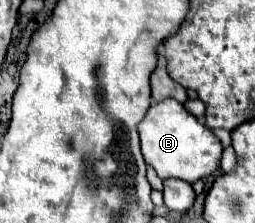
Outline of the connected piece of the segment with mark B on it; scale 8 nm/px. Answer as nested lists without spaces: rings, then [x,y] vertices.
[[[167,98],[157,104],[151,104],[145,118],[137,126],[141,138],[141,152],[149,166],[155,168],[161,180],[165,178],[181,178],[189,184],[213,174],[219,166],[223,146],[219,138],[201,124],[191,112],[183,108],[181,102]]]

